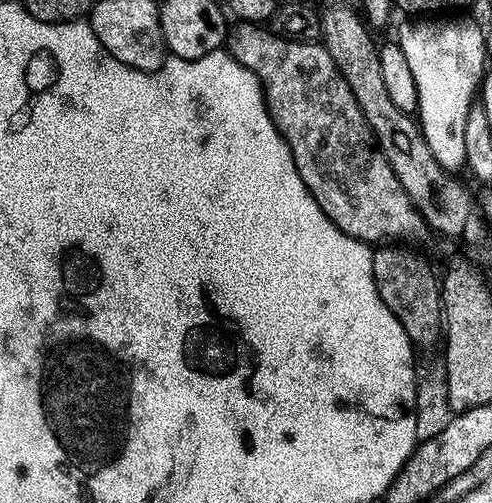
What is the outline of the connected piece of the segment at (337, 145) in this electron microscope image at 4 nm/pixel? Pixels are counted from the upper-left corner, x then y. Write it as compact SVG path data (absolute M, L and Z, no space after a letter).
M240 21L226 36L226 50L234 61L238 61L240 68L254 73L264 92L267 118L272 120L277 133L286 141L298 177L302 177L306 189L331 223L342 229L342 233L369 245L419 237L426 224L413 207L410 197L406 197L406 189L402 189L398 177L394 177L394 169L390 169L386 157L376 146L354 93L347 87L322 42L286 40L265 26Z

